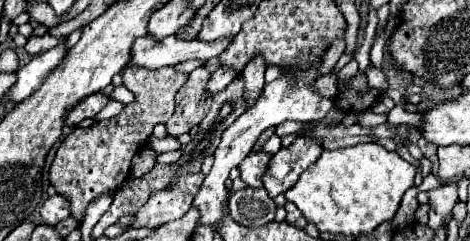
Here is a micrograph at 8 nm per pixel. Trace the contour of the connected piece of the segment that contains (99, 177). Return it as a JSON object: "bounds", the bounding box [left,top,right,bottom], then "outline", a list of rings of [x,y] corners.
{"bounds":[50,67,188,221],"outline":[[[124,67],[122,85],[134,93],[134,101],[126,105],[116,117],[108,121],[94,123],[88,129],[74,129],[58,147],[56,157],[50,165],[50,183],[60,195],[64,195],[72,205],[72,217],[82,221],[84,209],[90,201],[102,193],[116,191],[122,181],[130,175],[130,161],[136,151],[140,151],[152,129],[158,123],[166,123],[174,113],[174,95],[186,83],[188,73],[180,73],[174,67],[162,69],[128,69]]]}

